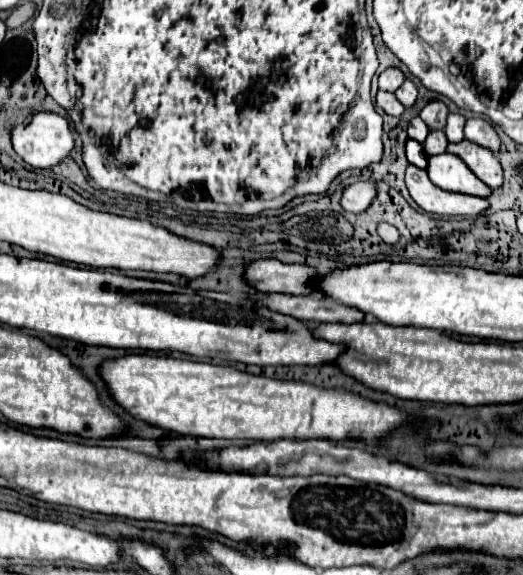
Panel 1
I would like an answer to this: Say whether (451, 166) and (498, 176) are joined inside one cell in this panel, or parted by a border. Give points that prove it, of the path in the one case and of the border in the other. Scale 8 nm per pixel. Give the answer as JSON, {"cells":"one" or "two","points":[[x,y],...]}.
{"cells":"two","points":[[447,151],[461,158],[461,161],[464,161],[464,164],[485,185],[492,188],[493,191]]}

